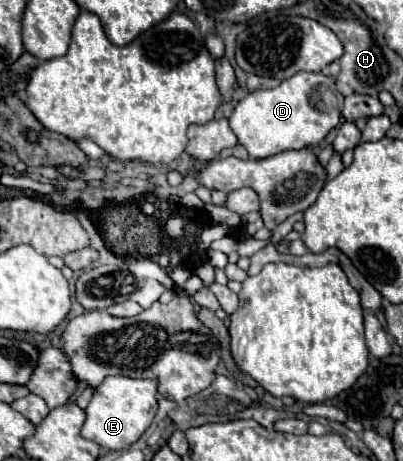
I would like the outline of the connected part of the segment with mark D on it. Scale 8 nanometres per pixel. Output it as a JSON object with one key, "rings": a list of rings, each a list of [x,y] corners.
{"rings":[[[300,71],[282,81],[276,89],[250,91],[238,101],[228,121],[250,159],[266,159],[288,149],[316,147],[328,131],[340,123],[342,101],[344,97],[338,93],[332,79],[322,73]]]}

